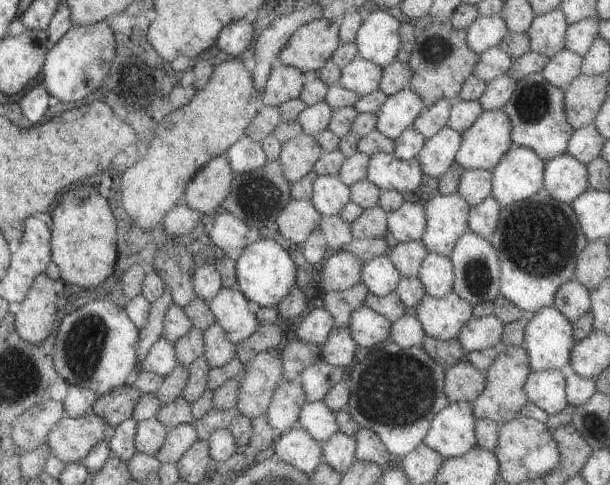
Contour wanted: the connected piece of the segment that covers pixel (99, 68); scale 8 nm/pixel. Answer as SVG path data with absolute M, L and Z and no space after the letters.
M104 20L92 23L90 26L72 25L55 45L49 46L41 67L40 86L27 89L19 97L21 115L35 125L43 113L50 113L49 95L56 97L59 102L75 103L83 99L87 93L97 89L108 73L111 62L115 57L115 40L113 31L107 27Z

